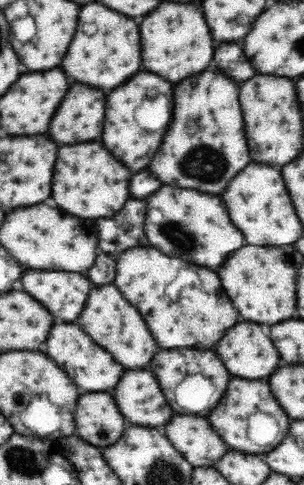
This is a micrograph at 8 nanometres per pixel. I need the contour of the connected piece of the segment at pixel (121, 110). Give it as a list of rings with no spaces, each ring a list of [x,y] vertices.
[[[139,72],[129,82],[125,82],[123,86],[119,86],[117,90],[113,90],[109,94],[103,142],[111,150],[111,153],[117,154],[117,158],[121,158],[121,162],[125,162],[125,166],[129,166],[131,170],[145,169],[151,165],[153,157],[159,150],[159,144],[163,144],[163,138],[165,138],[165,132],[167,132],[165,126],[161,130],[157,130],[157,132],[147,132],[143,128],[143,124],[137,120],[135,114],[139,112],[141,106],[147,110],[149,102],[155,100],[155,98],[163,100],[161,96],[165,96],[165,100],[167,100],[163,110],[173,108],[173,98],[175,98],[173,92],[175,92],[175,84],[165,80],[163,76],[153,74],[153,72]]]

